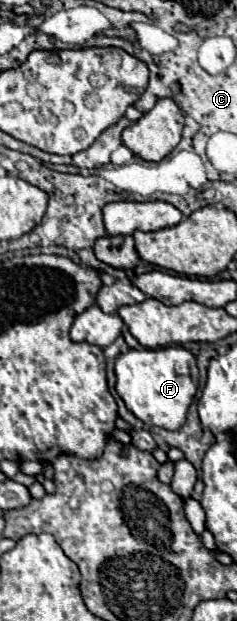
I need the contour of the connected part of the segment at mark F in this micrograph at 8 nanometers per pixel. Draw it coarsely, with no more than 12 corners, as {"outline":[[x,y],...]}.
{"outline":[[183,346],[129,350],[115,390],[141,422],[185,424],[197,392]]}

